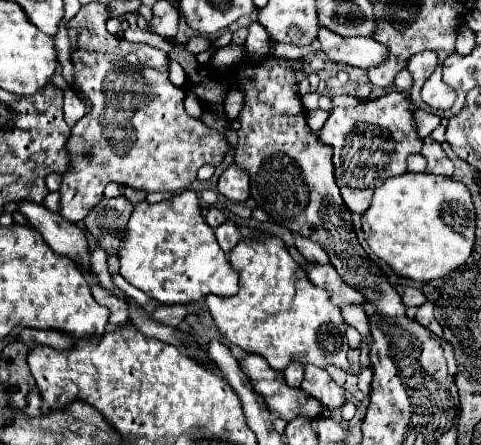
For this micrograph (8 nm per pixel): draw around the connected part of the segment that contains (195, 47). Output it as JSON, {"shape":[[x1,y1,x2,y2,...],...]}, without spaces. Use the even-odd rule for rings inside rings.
{"shape":[[193,37,193,39,189,39,189,43,185,45,185,49,187,49,189,53,193,53,193,55,199,55,201,51,209,51,209,49,211,49,211,45,213,45,213,41,211,41,211,39]]}

